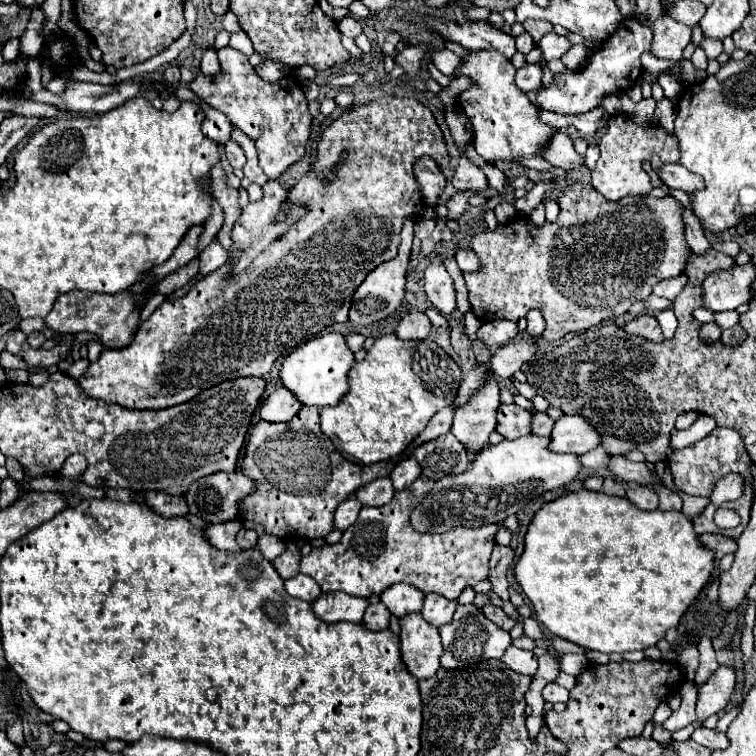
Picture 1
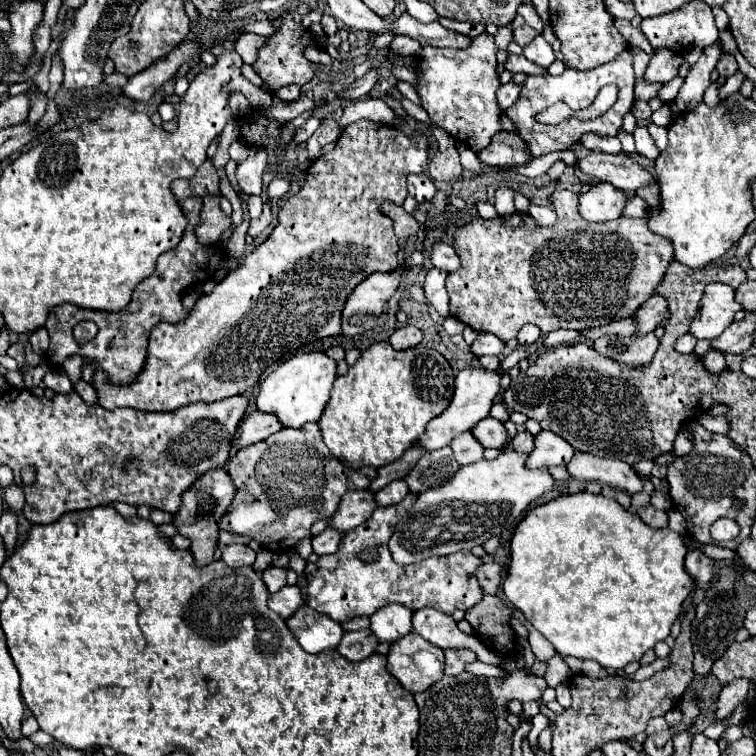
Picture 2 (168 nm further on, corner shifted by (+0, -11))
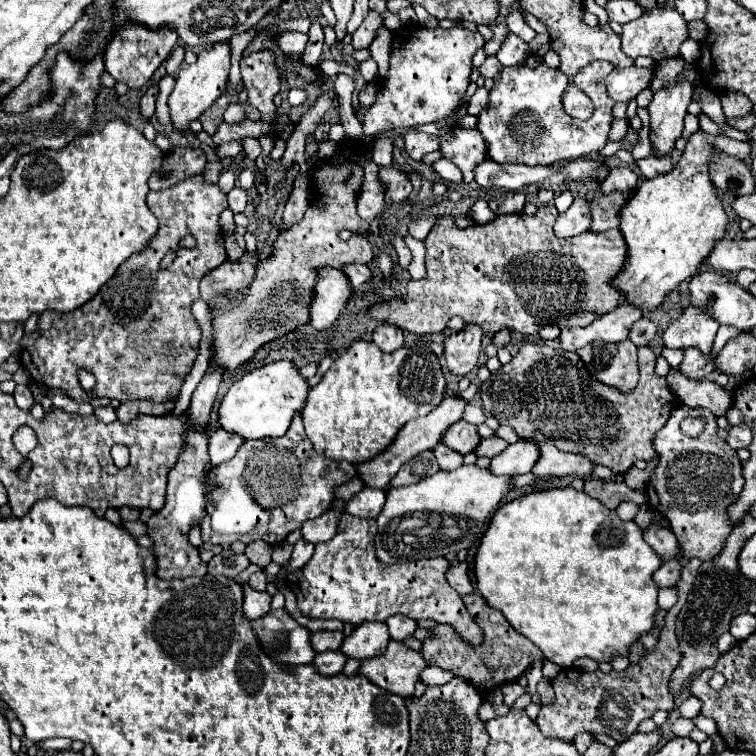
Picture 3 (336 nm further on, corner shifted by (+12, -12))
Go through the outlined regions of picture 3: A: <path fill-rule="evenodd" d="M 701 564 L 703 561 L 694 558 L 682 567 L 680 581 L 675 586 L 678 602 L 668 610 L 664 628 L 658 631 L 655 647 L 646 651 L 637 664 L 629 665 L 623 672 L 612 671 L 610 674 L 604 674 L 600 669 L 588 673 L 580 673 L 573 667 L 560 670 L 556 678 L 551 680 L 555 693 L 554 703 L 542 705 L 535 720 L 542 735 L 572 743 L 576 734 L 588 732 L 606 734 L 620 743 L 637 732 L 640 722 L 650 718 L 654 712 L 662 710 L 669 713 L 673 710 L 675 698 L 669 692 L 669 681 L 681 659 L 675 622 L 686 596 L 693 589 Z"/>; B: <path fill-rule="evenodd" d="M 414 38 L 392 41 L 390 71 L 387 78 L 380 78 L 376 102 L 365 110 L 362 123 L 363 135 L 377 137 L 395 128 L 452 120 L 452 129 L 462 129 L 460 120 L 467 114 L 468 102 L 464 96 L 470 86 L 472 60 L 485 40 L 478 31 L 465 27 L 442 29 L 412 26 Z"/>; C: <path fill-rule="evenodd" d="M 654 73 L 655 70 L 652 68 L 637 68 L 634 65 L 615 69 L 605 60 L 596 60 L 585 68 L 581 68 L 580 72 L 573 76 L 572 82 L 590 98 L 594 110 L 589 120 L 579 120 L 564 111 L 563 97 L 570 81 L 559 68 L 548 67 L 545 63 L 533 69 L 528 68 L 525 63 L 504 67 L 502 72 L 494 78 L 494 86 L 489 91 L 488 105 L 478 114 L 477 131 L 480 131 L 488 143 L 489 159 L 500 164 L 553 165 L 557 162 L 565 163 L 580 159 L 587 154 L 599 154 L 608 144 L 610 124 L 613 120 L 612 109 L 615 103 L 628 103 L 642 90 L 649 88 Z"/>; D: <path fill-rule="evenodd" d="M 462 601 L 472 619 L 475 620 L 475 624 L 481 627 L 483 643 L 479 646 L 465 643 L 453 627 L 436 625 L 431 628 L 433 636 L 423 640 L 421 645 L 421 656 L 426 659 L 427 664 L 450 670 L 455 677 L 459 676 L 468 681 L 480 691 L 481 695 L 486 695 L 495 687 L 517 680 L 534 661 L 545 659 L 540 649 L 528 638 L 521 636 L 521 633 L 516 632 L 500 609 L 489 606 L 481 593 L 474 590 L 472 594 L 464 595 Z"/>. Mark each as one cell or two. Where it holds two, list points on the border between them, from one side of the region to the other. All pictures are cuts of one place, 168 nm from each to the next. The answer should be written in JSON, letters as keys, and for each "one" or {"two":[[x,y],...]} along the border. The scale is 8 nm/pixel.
{"A":"one","B":"one","C":{"two":[[615,69],[604,79],[606,91],[614,103]]},"D":"one"}

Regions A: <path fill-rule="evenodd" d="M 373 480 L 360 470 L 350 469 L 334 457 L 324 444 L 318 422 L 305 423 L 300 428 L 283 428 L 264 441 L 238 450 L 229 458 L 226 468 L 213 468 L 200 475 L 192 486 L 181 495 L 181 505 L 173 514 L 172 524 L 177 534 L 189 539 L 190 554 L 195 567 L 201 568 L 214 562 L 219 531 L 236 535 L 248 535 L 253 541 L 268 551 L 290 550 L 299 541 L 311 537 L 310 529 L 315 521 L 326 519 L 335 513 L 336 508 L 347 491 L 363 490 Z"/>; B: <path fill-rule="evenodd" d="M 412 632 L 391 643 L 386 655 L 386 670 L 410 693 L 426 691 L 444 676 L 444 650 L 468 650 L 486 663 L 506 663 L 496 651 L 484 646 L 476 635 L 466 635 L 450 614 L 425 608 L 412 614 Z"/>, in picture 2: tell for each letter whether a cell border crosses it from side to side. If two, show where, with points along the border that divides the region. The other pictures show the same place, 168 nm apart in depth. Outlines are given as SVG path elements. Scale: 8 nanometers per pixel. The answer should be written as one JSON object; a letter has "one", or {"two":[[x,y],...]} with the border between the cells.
{"A":{"two":[[226,468],[236,492],[219,520],[219,530]]},"B":{"two":[[412,632],[416,632],[422,638],[443,650]]}}

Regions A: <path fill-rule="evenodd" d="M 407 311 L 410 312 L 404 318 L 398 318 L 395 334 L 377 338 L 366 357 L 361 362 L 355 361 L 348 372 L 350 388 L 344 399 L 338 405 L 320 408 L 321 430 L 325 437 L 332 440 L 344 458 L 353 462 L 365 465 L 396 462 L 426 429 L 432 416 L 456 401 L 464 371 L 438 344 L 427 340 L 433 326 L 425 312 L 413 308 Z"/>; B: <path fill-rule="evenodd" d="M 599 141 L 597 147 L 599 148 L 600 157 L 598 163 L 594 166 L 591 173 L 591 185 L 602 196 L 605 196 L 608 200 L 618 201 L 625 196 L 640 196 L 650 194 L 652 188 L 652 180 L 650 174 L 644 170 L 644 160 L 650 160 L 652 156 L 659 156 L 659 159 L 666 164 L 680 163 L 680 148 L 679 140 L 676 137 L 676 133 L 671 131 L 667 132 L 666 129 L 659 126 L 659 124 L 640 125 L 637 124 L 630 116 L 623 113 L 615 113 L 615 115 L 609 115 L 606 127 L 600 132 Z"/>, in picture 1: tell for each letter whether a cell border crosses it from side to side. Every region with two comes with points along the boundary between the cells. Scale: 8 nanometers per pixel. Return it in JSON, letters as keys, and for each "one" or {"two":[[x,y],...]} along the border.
{"A":{"two":[[394,334],[405,340],[426,339]]},"B":"one"}

